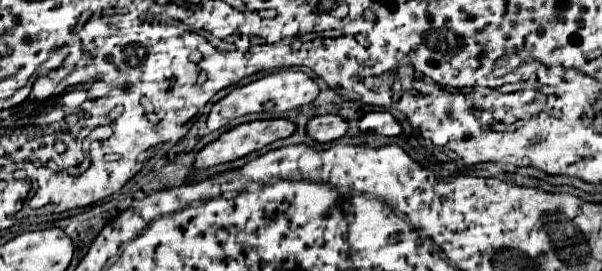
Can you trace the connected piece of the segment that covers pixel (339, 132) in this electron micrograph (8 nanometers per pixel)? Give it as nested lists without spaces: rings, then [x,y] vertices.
[[[317,115],[307,123],[307,135],[319,143],[339,139],[347,133],[347,121],[339,115]]]

